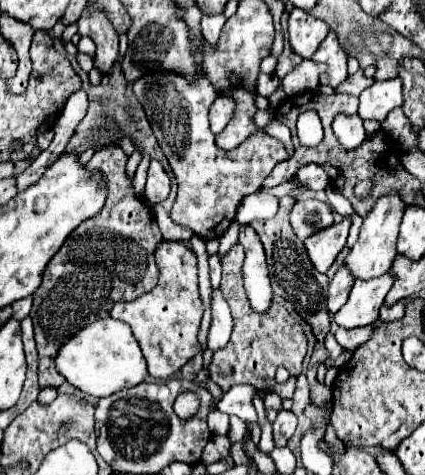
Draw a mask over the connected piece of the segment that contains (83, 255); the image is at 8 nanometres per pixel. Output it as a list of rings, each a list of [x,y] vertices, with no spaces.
[[[111,144],[109,148],[97,150],[95,156],[89,160],[87,166],[91,170],[101,170],[109,182],[109,196],[107,196],[105,208],[97,216],[85,220],[79,228],[75,228],[71,232],[71,236],[65,240],[61,250],[47,264],[45,272],[43,272],[43,284],[33,294],[33,308],[31,308],[29,316],[35,326],[35,342],[37,342],[37,352],[39,352],[39,386],[41,388],[43,386],[57,388],[65,382],[65,376],[61,376],[55,368],[55,356],[57,356],[61,344],[65,344],[65,340],[69,340],[69,336],[77,334],[81,328],[85,328],[97,320],[107,318],[109,310],[115,302],[135,300],[137,296],[149,292],[157,284],[153,252],[155,252],[155,246],[163,238],[157,228],[155,214],[133,192],[131,180],[125,172],[127,160],[129,160],[127,154],[115,144]]]

